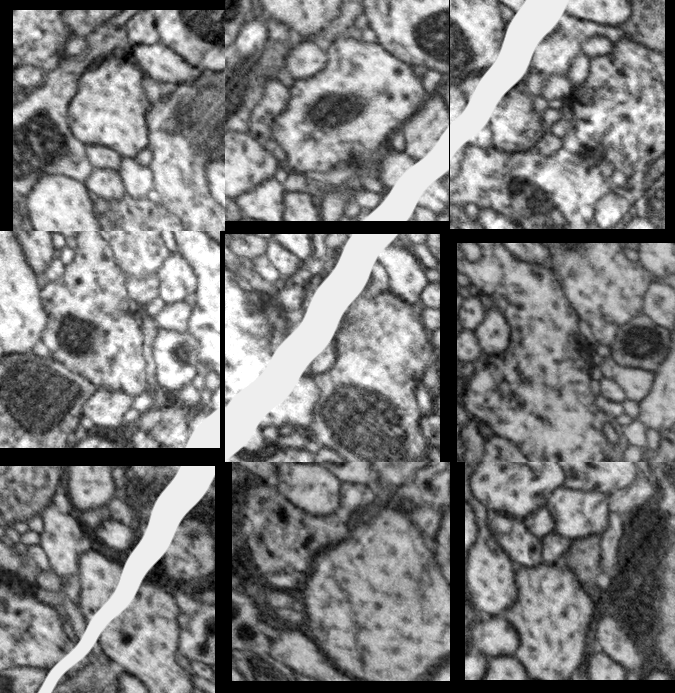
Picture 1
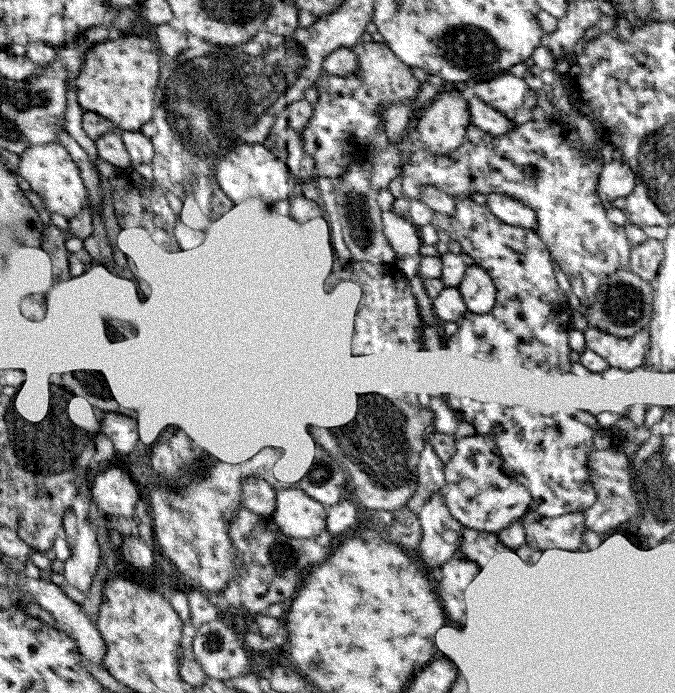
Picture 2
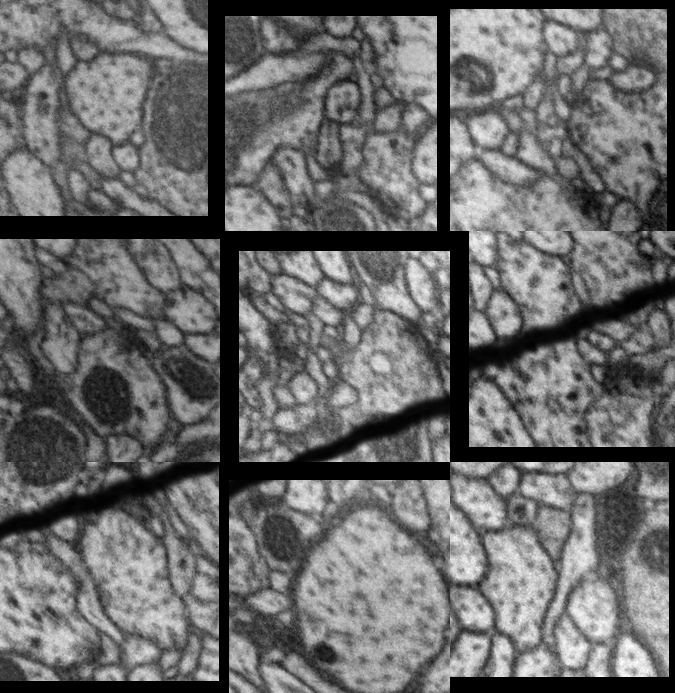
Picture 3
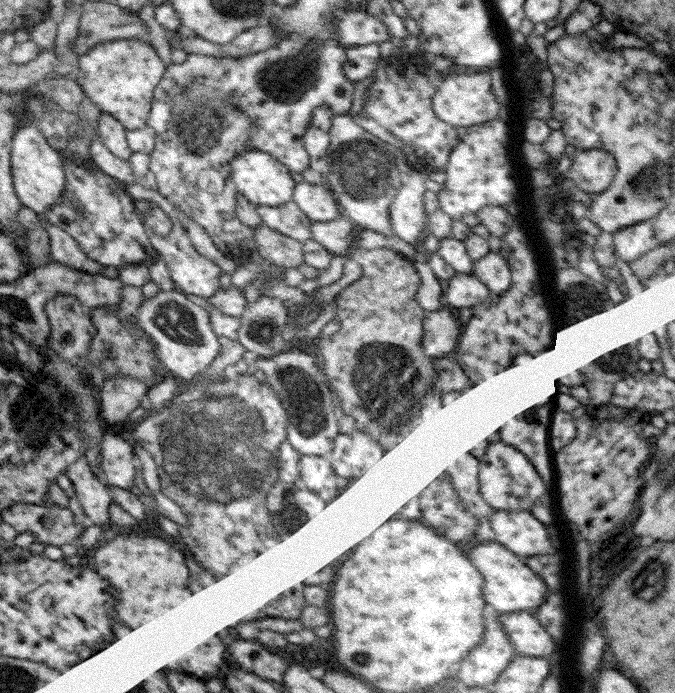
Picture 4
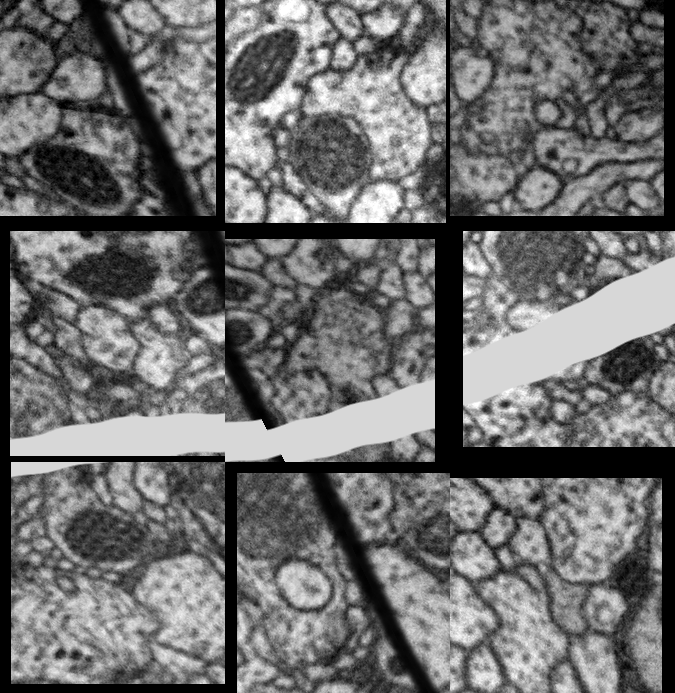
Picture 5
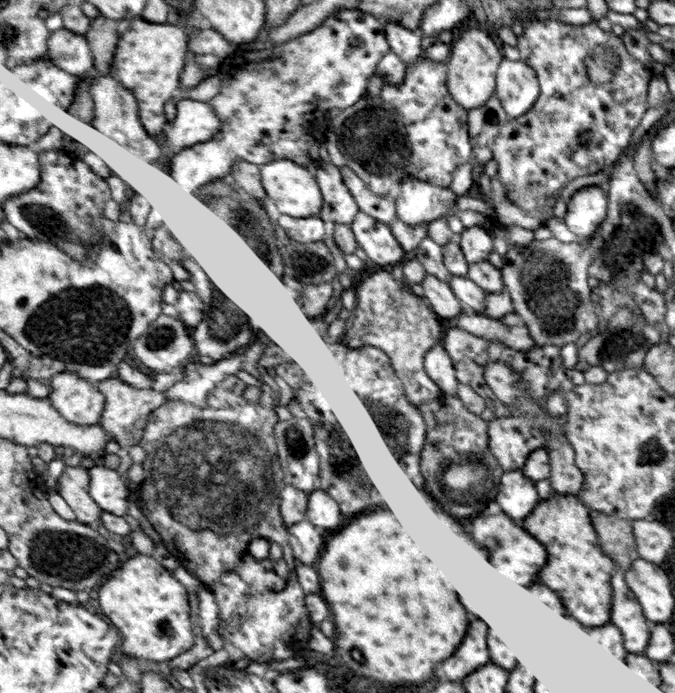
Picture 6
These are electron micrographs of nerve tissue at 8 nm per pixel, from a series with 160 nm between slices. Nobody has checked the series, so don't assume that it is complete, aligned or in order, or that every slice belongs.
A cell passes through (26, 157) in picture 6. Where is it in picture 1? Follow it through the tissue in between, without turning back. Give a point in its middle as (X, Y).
(63, 209)

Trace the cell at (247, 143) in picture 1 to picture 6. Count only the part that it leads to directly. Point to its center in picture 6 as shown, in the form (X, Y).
(295, 191)

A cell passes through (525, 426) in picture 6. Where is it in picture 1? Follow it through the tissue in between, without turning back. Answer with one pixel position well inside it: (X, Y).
(515, 475)

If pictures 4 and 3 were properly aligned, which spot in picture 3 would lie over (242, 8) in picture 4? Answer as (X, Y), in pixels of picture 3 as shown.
(232, 45)

